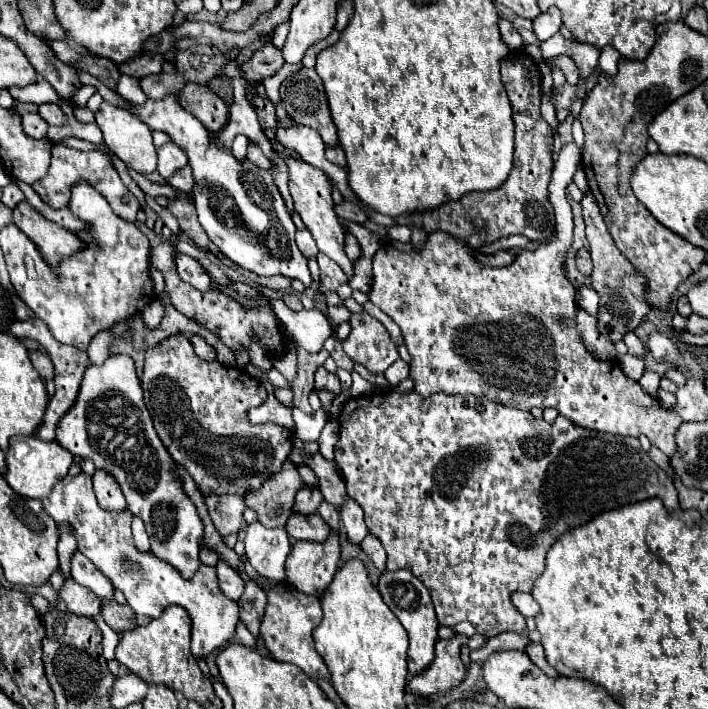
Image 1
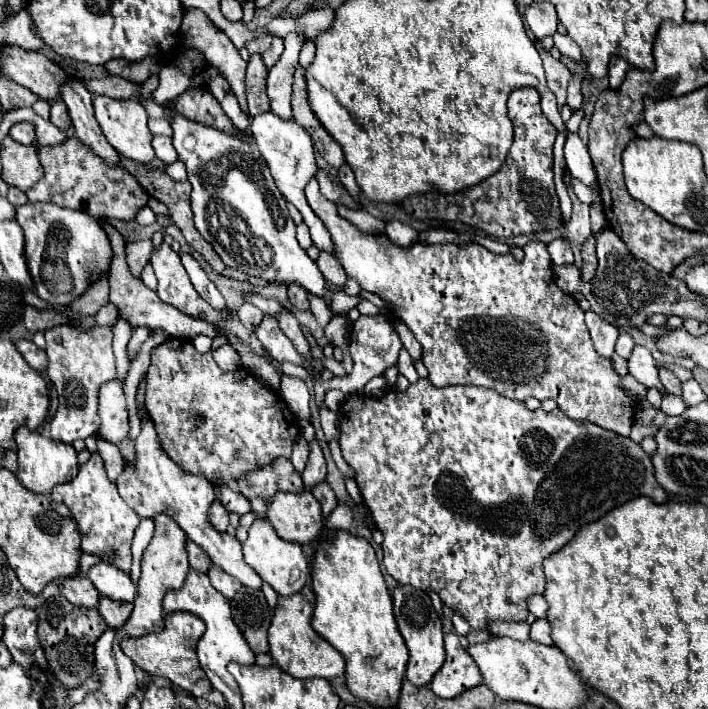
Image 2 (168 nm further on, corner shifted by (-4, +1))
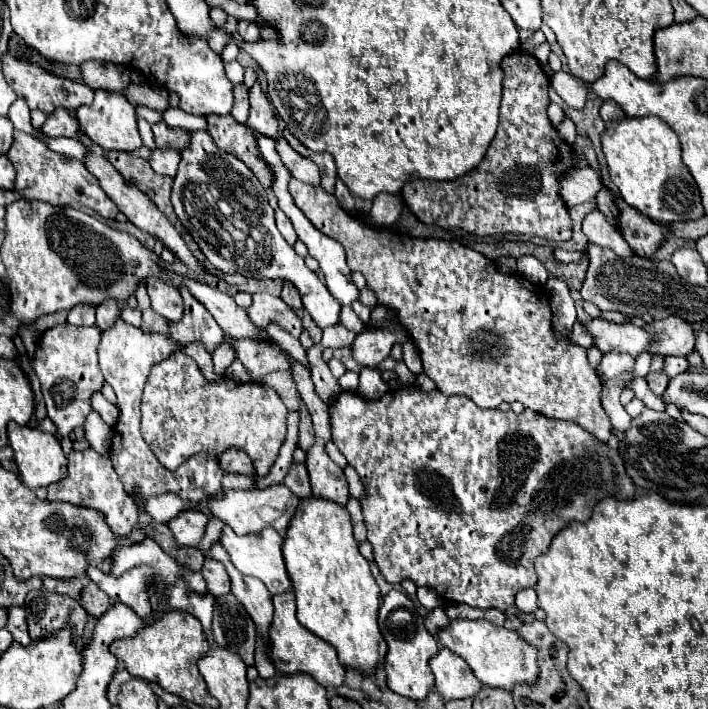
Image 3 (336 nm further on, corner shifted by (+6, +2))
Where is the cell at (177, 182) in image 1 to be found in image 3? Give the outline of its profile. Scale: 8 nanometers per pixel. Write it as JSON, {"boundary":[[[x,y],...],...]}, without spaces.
{"boundary":[[[155,149],[155,151],[151,153],[149,163],[151,163],[151,167],[153,167],[155,173],[175,177],[175,173],[177,173],[177,165],[179,165],[179,153],[173,151],[173,149],[167,149],[167,151],[159,151],[159,149]]]}

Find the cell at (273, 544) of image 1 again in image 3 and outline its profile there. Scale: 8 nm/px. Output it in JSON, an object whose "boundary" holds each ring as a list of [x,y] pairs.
{"boundary":[[[225,527],[223,535],[221,535],[221,543],[225,545],[233,565],[243,575],[261,579],[271,595],[285,593],[291,589],[291,579],[289,579],[289,573],[287,573],[287,567],[283,561],[283,553],[281,553],[283,537],[277,531],[261,531],[261,535],[237,535],[231,527]]]}

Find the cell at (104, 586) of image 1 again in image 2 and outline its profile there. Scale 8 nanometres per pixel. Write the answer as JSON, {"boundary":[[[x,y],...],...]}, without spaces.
{"boundary":[[[113,564],[91,566],[87,574],[101,596],[125,602],[131,602],[137,596],[137,584],[131,582],[131,576],[127,572],[119,572],[119,568]]]}

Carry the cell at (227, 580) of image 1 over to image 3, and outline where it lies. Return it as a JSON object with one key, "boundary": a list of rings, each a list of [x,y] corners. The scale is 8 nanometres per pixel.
{"boundary":[[[205,559],[201,575],[207,583],[207,591],[215,597],[225,595],[231,591],[231,583],[229,583],[229,575],[225,571],[225,567],[221,563],[215,563],[213,559]]]}

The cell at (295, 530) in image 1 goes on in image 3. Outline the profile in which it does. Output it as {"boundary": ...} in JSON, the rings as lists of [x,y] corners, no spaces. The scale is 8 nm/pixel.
{"boundary":[[[273,485],[267,489],[249,489],[249,491],[227,491],[221,499],[213,499],[209,501],[209,511],[225,521],[233,531],[237,531],[237,535],[255,535],[259,531],[263,531],[265,527],[273,527],[277,533],[281,533],[285,537],[289,523],[297,511],[297,495],[293,495],[293,491],[289,491],[289,487],[285,485]]]}

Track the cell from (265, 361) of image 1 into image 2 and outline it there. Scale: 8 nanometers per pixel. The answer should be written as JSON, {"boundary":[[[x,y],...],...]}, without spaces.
{"boundary":[[[245,302],[245,304],[241,306],[241,310],[239,310],[239,318],[241,318],[243,326],[245,326],[249,332],[253,332],[253,328],[261,322],[263,312],[261,312],[257,306],[253,306],[251,302]]]}

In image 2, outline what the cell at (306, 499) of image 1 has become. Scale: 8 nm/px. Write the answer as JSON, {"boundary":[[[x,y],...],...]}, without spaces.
{"boundary":[[[317,440],[309,442],[309,460],[307,460],[307,468],[303,472],[303,484],[307,490],[311,490],[311,486],[315,486],[317,482],[323,482],[327,474],[325,468],[325,458],[321,452],[321,446]]]}

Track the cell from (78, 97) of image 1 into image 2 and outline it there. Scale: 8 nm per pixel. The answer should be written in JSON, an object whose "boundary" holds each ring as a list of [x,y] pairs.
{"boundary":[[[163,66],[159,70],[159,88],[153,92],[153,100],[163,104],[175,100],[189,88],[189,76],[185,75],[177,66]]]}

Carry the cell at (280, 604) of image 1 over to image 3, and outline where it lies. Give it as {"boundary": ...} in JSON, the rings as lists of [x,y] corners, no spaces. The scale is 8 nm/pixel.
{"boundary":[[[285,591],[281,595],[273,595],[273,623],[269,627],[269,647],[271,647],[271,661],[275,669],[285,675],[291,673],[311,673],[323,687],[339,687],[343,683],[345,667],[337,659],[337,651],[311,631],[299,625],[295,619],[295,595],[293,591]]]}

